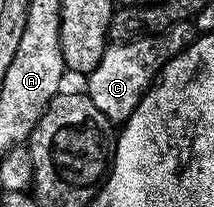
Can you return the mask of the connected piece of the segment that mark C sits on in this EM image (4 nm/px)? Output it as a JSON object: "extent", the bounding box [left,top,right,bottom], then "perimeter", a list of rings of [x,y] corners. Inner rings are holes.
{"extent":[86,21,192,122],"perimeter":[[[177,21],[171,28],[155,37],[108,44],[101,63],[97,63],[97,67],[86,78],[87,96],[111,122],[126,122],[147,94],[148,86],[154,82],[159,70],[165,68],[168,61],[173,60],[185,48],[192,33],[191,21]]]}

